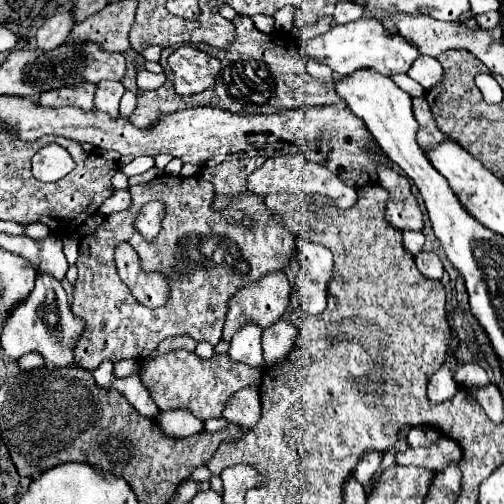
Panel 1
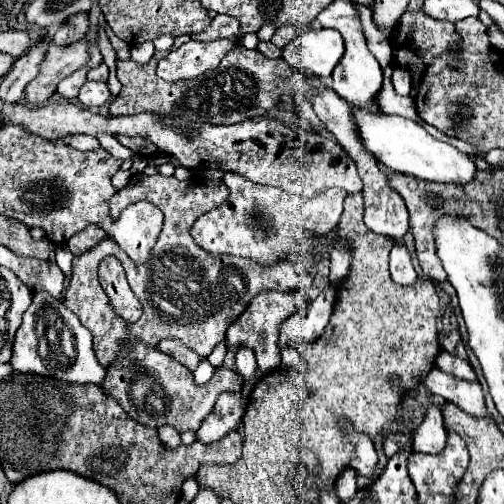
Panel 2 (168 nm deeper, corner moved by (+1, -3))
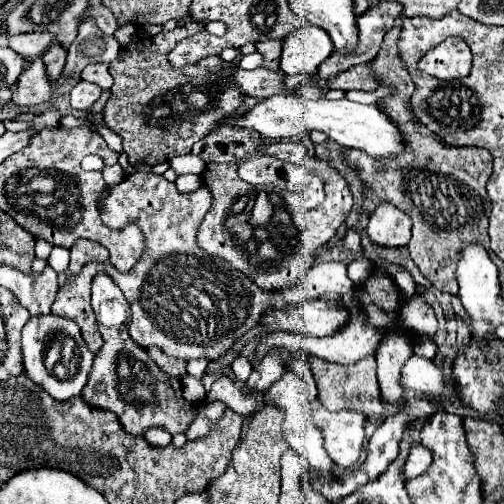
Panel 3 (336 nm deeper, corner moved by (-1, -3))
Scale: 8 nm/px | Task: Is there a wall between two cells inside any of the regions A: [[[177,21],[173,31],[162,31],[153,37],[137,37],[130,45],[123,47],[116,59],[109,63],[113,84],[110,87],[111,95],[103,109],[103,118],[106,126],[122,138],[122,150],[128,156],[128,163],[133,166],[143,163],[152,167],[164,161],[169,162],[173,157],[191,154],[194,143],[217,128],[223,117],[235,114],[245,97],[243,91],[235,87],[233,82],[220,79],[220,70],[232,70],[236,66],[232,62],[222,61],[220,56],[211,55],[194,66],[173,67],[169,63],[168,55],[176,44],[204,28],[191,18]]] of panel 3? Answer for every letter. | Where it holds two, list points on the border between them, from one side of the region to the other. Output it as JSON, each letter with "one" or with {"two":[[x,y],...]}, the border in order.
{"A":"one"}

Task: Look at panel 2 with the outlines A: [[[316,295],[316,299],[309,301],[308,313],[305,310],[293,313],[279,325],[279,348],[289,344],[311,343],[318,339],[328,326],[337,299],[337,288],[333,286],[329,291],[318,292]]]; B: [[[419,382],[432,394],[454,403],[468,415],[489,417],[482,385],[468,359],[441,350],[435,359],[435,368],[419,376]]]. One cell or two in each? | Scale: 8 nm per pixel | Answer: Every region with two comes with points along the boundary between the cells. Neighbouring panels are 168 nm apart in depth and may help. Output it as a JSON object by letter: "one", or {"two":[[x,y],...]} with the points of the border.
{"A":"one","B":{"two":[[435,368],[437,367],[460,378],[477,382]]}}

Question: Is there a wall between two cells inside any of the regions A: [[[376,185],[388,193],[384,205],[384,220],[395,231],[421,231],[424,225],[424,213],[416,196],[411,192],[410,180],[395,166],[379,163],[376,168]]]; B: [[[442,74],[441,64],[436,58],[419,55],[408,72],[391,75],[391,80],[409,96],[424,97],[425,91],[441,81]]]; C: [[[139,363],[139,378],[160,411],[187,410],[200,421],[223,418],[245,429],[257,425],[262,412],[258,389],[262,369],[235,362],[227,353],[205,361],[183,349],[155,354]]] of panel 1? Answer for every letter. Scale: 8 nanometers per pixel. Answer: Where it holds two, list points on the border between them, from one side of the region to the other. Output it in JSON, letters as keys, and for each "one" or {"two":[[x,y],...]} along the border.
{"A":"one","B":{"two":[[406,72],[416,81],[426,90]]},"C":{"two":[[257,386],[247,385],[235,391],[223,405],[222,417]]}}

